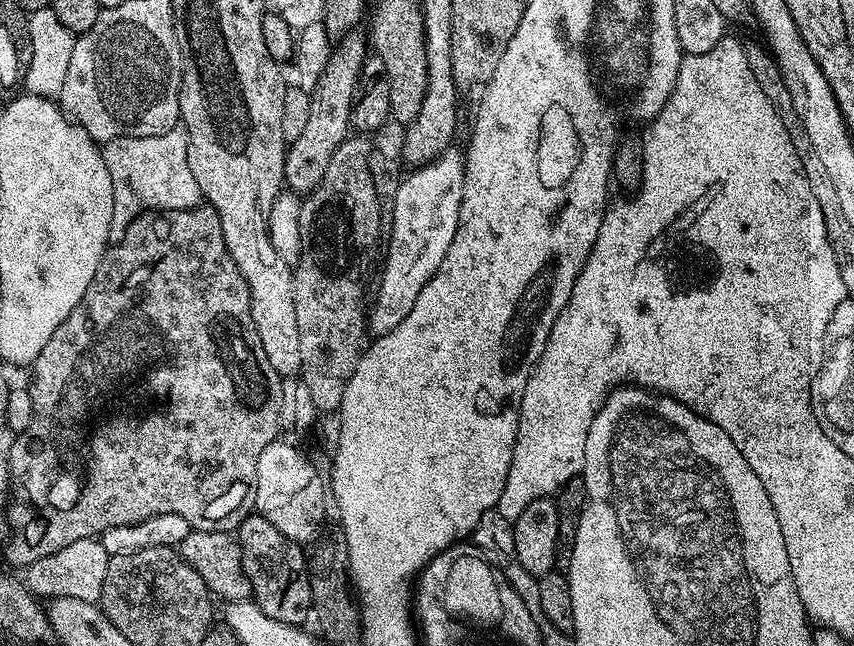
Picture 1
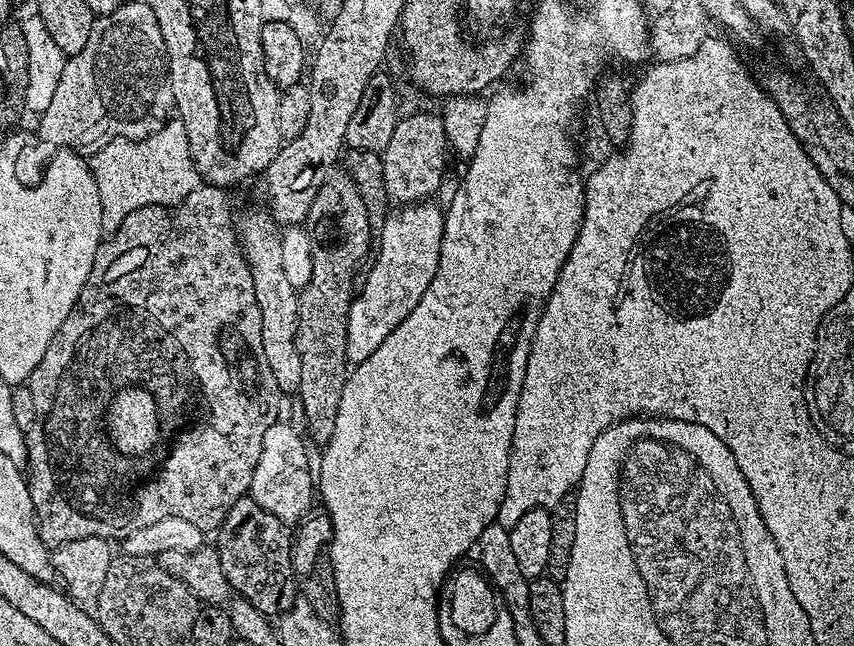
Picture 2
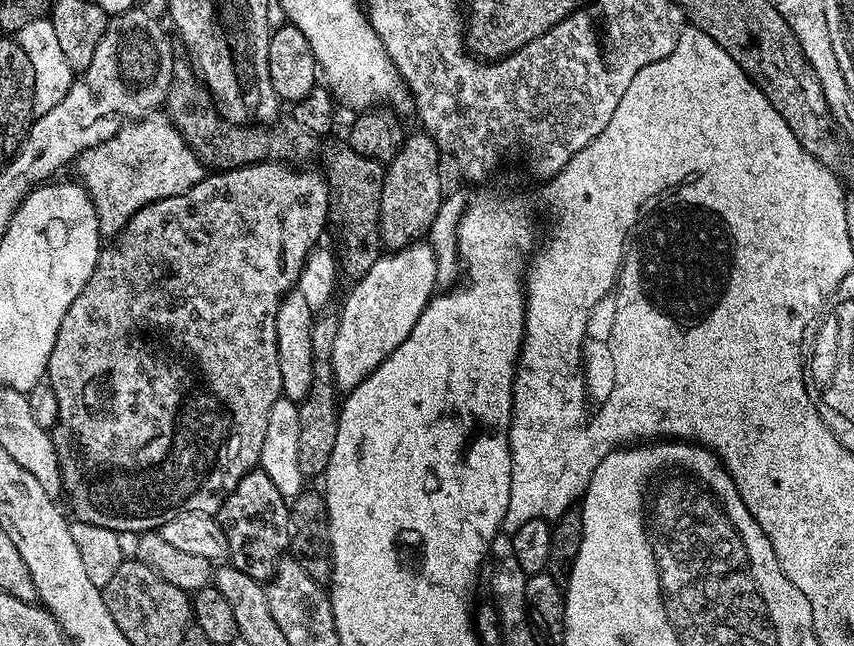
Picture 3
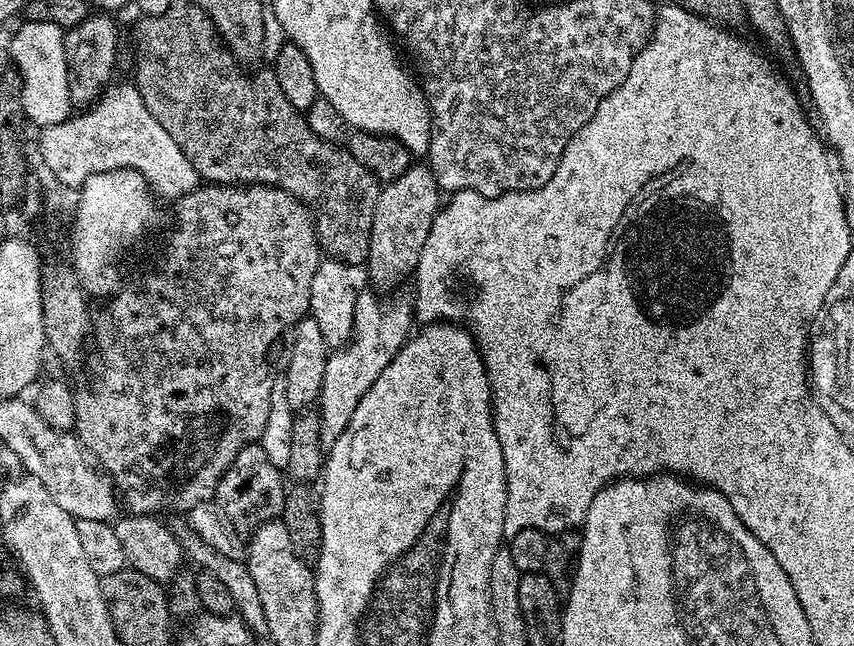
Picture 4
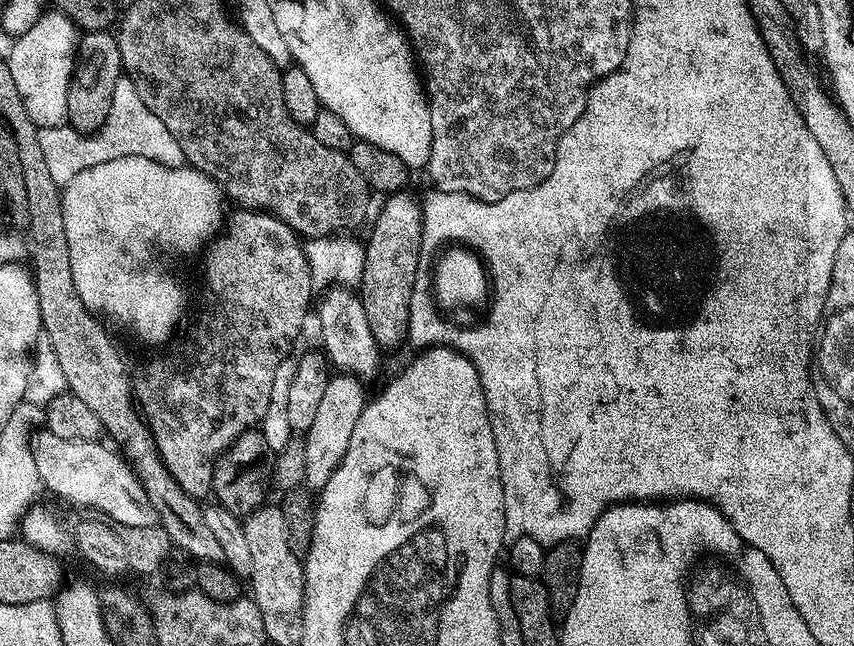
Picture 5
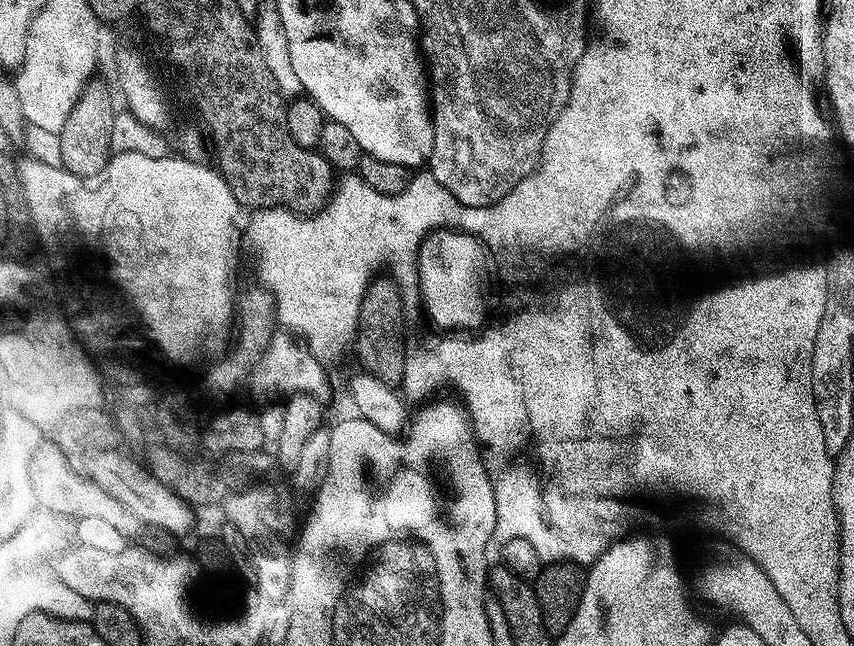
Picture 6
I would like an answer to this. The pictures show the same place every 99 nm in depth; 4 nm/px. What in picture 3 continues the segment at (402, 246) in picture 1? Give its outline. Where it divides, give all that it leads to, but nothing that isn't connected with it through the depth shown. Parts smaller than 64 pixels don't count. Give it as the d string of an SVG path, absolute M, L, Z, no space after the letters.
M413 242L406 245L405 248L397 248L395 250L389 251L387 254L381 254L376 260L371 261L368 264L368 273L353 286L348 292L348 297L344 300L344 305L340 308L340 321L336 324L336 333L332 336L332 341L330 341L330 347L332 349L332 378L336 381L336 387L341 393L347 394L361 384L364 379L368 376L373 369L377 368L382 361L388 357L394 349L396 349L399 344L408 337L410 330L414 326L414 322L418 320L422 314L422 310L428 304L428 301L432 299L434 295L434 289L432 287L438 284L436 279L436 255L432 253L432 245L428 242Z

